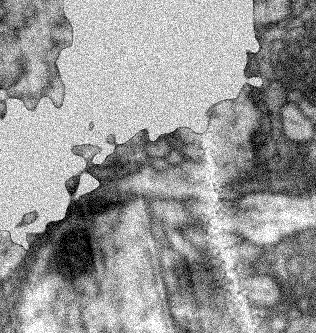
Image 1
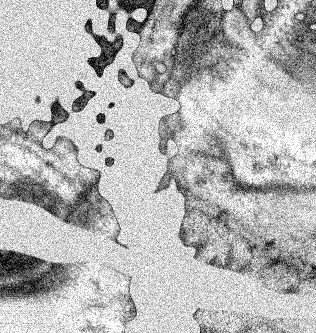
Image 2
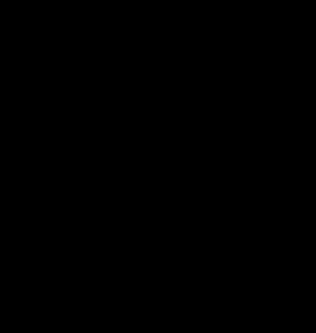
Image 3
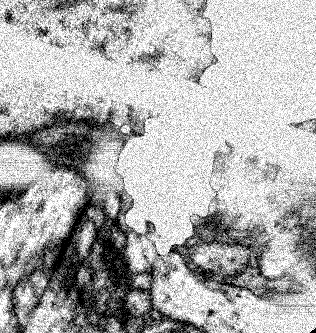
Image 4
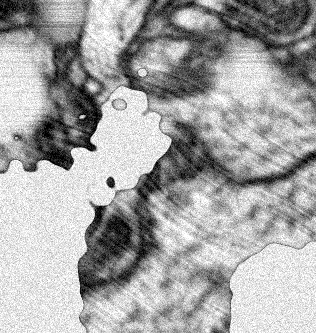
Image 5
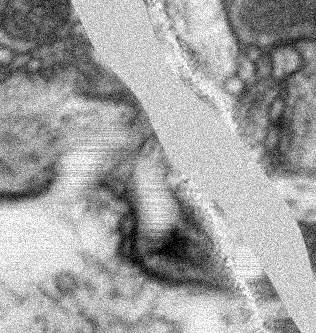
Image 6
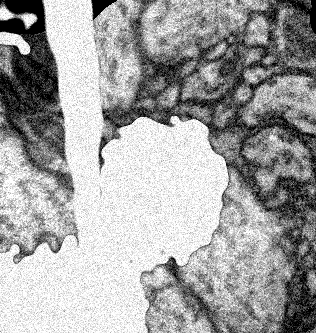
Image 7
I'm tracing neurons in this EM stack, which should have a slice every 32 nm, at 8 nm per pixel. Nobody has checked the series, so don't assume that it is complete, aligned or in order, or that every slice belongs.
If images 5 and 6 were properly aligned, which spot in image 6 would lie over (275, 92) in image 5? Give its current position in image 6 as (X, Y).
(10, 99)

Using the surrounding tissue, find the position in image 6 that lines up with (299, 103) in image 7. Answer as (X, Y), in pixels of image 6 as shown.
(202, 30)

